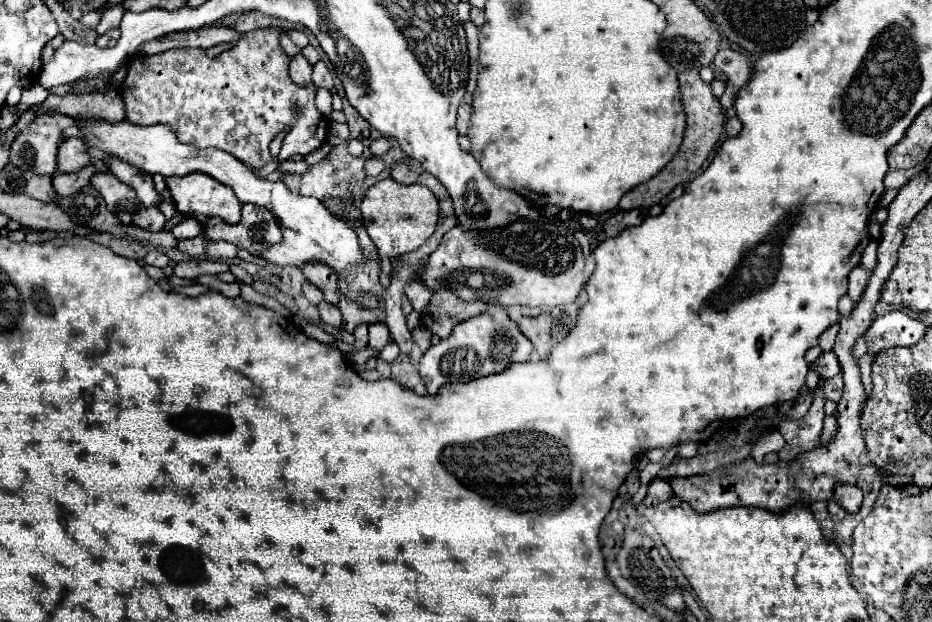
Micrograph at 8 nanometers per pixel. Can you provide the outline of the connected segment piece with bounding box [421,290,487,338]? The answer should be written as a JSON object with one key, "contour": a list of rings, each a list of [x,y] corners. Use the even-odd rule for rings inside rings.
{"contour":[[[441,290],[441,292],[433,294],[431,302],[427,304],[427,308],[421,314],[421,320],[423,320],[423,326],[431,334],[435,334],[439,338],[447,338],[459,322],[479,316],[485,310],[487,310],[487,304],[481,300],[463,302],[453,292]]]}

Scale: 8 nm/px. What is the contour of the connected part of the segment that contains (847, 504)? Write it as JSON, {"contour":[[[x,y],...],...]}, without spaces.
{"contour":[[[837,484],[833,498],[847,512],[857,512],[861,508],[861,502],[863,502],[863,492],[861,492],[861,488],[857,488],[853,484]]]}

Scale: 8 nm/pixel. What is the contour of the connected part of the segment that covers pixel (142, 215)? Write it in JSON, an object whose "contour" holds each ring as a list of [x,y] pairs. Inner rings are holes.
{"contour":[[[141,208],[135,214],[135,218],[133,218],[133,224],[135,226],[139,226],[143,230],[149,230],[149,232],[163,230],[165,228],[165,222],[167,222],[167,218],[159,210],[155,210],[155,208]]]}

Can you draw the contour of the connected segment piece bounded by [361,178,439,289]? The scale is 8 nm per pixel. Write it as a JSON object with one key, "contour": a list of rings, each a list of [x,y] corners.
{"contour":[[[387,178],[377,182],[365,192],[365,198],[361,202],[361,214],[363,214],[363,226],[379,250],[380,283],[386,289],[391,282],[391,258],[399,258],[401,254],[417,250],[435,232],[435,224],[439,218],[437,198],[429,188],[421,184],[403,186],[393,178]]]}

